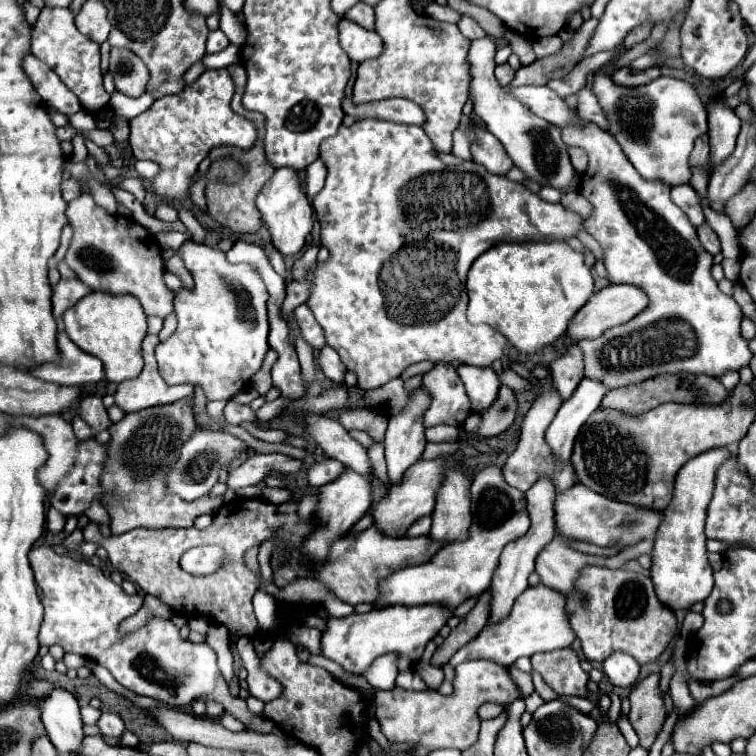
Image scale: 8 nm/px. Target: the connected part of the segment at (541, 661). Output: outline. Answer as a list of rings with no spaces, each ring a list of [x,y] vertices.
[[[571,648],[535,654],[531,656],[531,664],[559,696],[585,696],[589,676],[579,666],[579,658]]]

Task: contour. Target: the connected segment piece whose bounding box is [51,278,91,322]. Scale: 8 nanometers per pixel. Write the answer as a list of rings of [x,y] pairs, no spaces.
[[[75,278],[75,280],[59,280],[59,284],[53,286],[53,298],[51,298],[55,320],[59,322],[61,316],[63,316],[63,312],[65,312],[67,308],[75,306],[75,302],[77,302],[79,298],[83,298],[85,294],[89,294],[89,292],[91,292],[91,288],[85,286],[85,284],[83,284],[81,280],[77,280],[77,278]]]

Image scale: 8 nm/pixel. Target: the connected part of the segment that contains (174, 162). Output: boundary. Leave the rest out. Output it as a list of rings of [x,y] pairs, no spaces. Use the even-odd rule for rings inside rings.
[[[225,68],[205,70],[193,84],[185,86],[183,94],[163,96],[163,98],[155,100],[149,110],[145,110],[143,114],[139,114],[131,120],[129,146],[133,150],[135,160],[153,160],[161,166],[161,172],[153,180],[155,194],[159,194],[161,198],[165,198],[165,196],[167,198],[183,198],[189,190],[189,180],[197,172],[199,162],[209,154],[209,150],[213,146],[221,146],[221,144],[231,144],[237,148],[251,148],[253,146],[253,142],[257,138],[257,130],[249,120],[245,120],[243,116],[235,114],[229,108],[231,96],[233,96],[233,82],[231,82],[229,72]]]

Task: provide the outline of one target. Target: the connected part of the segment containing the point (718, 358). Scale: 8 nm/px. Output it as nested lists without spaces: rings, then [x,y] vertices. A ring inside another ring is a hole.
[[[589,122],[585,128],[567,126],[561,130],[561,136],[567,146],[581,146],[589,154],[589,166],[581,176],[579,192],[585,198],[589,196],[593,212],[583,226],[603,248],[607,280],[611,284],[637,286],[649,298],[649,306],[627,324],[609,328],[603,336],[595,340],[579,342],[585,354],[585,376],[605,382],[607,390],[611,390],[643,382],[665,372],[683,370],[691,374],[723,376],[729,370],[741,370],[743,366],[747,366],[753,352],[749,350],[747,340],[741,336],[741,308],[731,296],[723,294],[717,288],[717,282],[711,278],[713,256],[701,246],[695,228],[689,224],[681,208],[671,202],[669,186],[663,182],[649,182],[641,178],[639,172],[635,172],[633,164],[623,156],[619,142],[615,142],[615,138],[609,136],[609,132],[603,132],[597,124]]]

